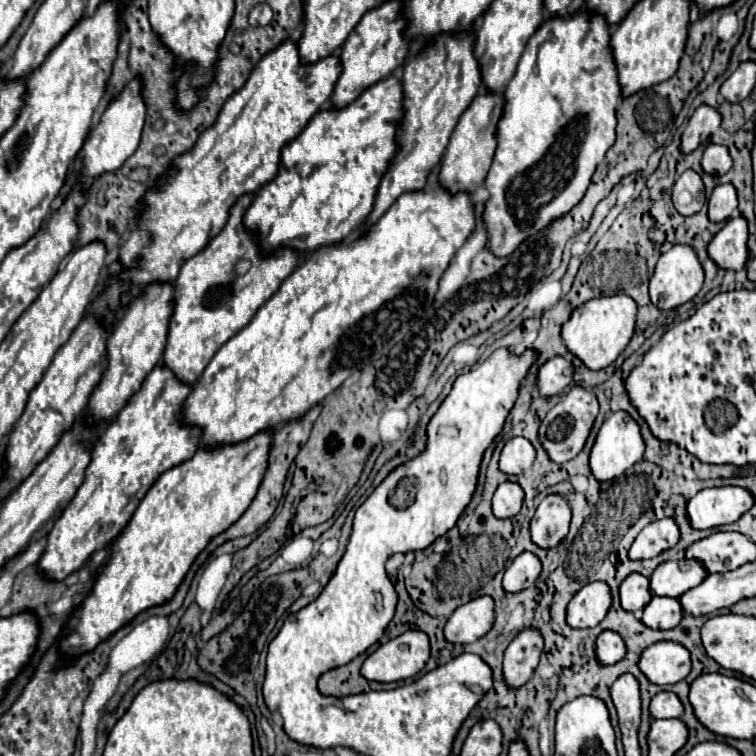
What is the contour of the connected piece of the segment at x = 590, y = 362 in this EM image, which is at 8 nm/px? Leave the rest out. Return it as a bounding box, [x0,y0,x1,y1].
[561,296,637,370]

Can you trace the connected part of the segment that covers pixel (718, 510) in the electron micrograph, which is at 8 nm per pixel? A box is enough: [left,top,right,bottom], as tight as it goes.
[687,488,753,530]

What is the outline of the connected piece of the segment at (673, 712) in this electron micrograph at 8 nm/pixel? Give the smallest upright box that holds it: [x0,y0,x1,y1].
[649,692,683,720]

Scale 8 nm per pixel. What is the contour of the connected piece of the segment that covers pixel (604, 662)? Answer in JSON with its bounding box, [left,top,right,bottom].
[595,630,625,666]

